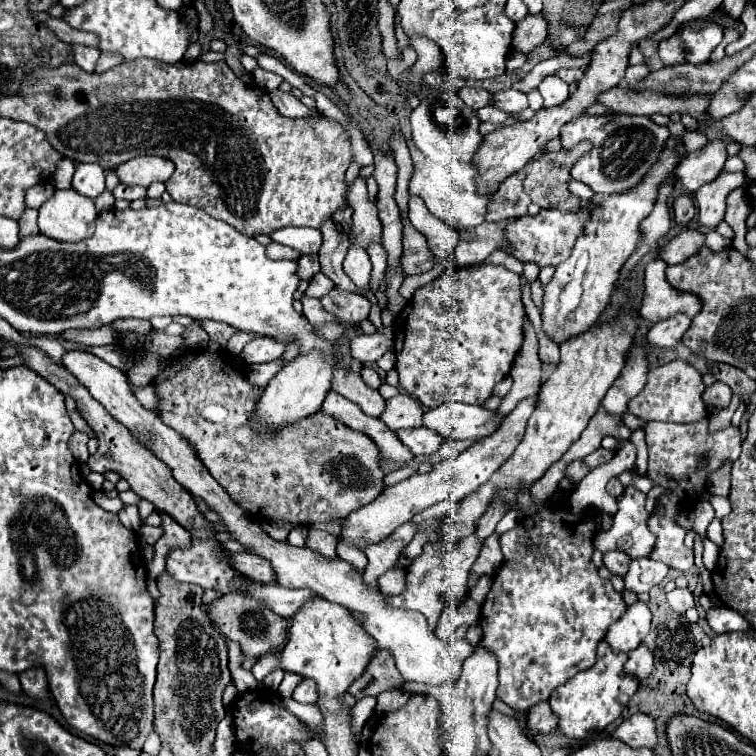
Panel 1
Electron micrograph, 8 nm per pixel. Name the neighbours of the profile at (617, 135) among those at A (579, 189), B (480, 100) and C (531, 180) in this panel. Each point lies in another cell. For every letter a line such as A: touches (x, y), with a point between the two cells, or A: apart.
A: touches (585, 184)
B: apart
C: touches (580, 156)

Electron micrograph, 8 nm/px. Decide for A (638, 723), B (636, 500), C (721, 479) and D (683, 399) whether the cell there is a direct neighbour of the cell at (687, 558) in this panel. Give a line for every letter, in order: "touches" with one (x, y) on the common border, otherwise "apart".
A: apart
B: touches (653, 534)
C: touches (716, 469)
D: touches (676, 422)

